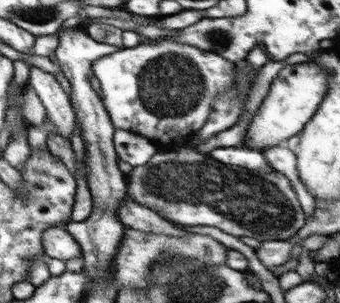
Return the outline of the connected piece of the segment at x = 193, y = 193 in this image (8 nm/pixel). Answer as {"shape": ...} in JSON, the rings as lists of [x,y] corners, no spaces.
{"shape":[[[186,146],[164,148],[154,153],[142,166],[135,166],[127,176],[127,196],[155,211],[160,217],[186,226],[212,226],[234,237],[264,241],[288,240],[306,223],[306,215],[288,177],[281,172],[250,170],[212,160],[208,154]]]}

